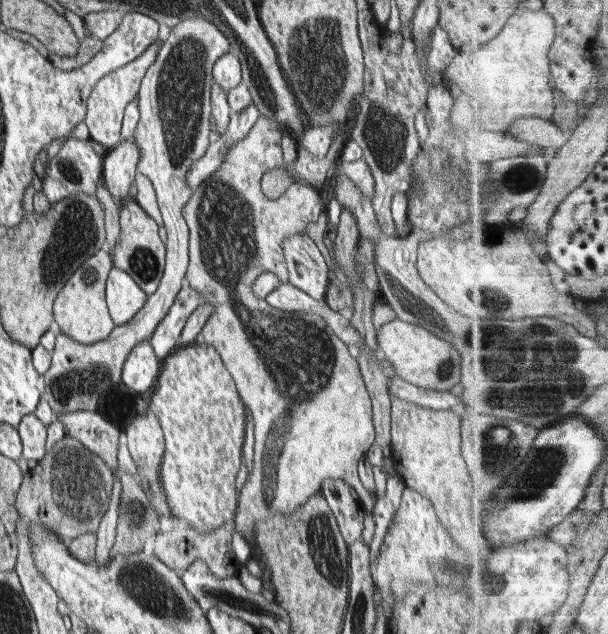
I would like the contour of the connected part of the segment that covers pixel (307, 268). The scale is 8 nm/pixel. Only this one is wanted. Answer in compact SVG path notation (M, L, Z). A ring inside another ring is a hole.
M307 234L287 238L283 242L288 281L315 300L324 300L329 282L328 267L317 245Z

